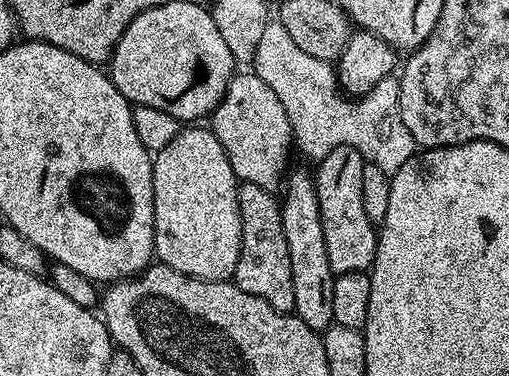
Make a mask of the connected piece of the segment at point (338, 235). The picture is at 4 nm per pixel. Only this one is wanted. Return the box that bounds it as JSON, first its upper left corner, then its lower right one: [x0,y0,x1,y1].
[313,147,377,275]

